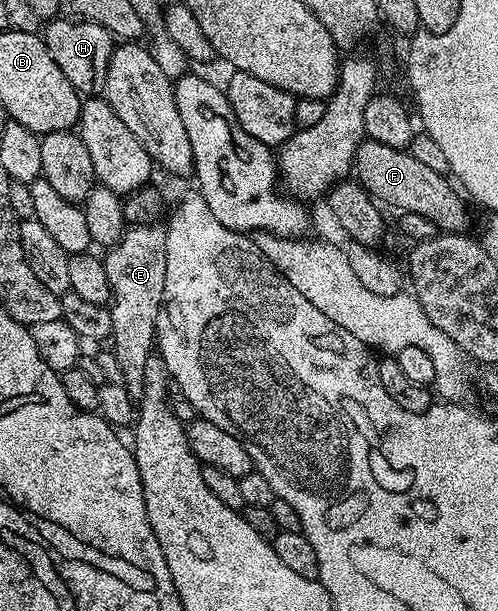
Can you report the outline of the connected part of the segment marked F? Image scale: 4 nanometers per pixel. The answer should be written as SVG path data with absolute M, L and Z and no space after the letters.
M364 138L355 154L353 175L372 199L396 207L396 212L421 213L421 217L433 221L435 228L443 233L463 233L468 230L467 226L471 223L471 215L467 212L468 200L456 190L447 175L438 175L433 173L433 169L421 165L410 150L393 149L389 145L381 145L381 141Z

